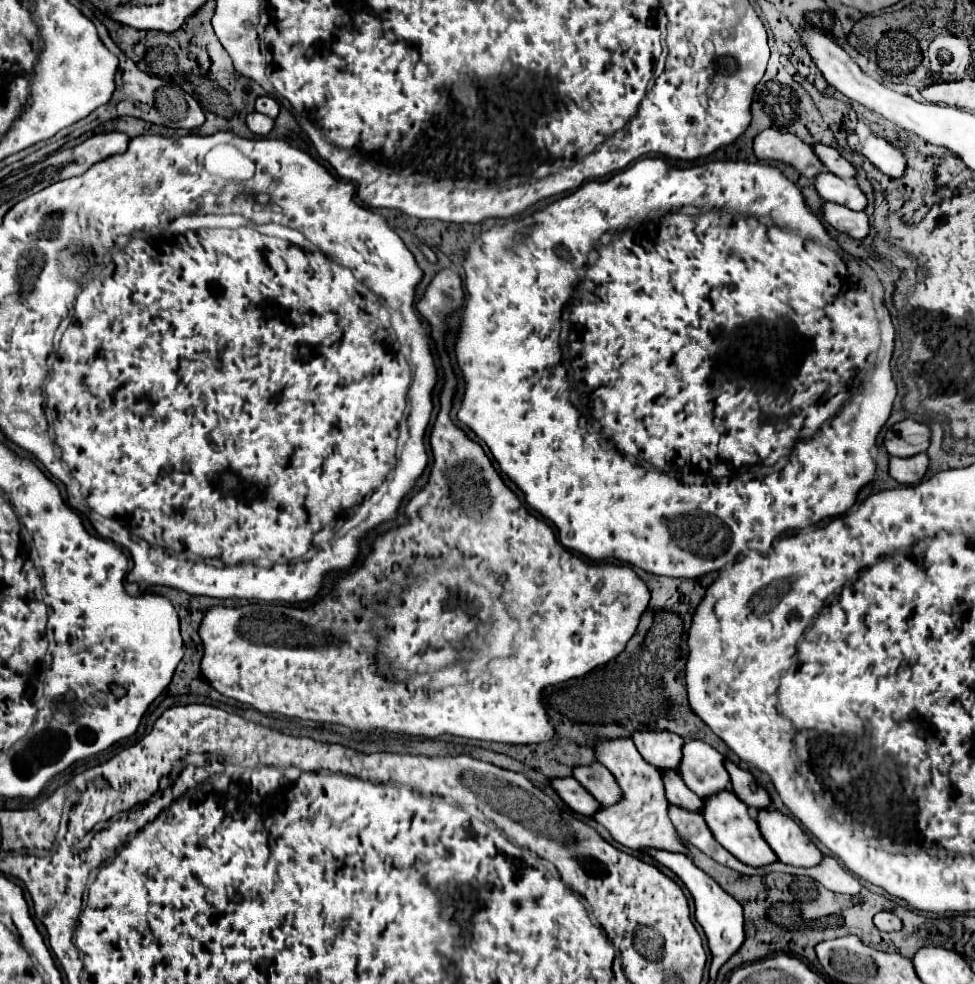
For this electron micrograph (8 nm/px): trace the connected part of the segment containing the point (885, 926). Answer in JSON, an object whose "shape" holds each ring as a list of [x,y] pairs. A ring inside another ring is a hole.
{"shape":[[[876,913],[874,915],[874,925],[880,929],[880,931],[898,931],[902,927],[900,919],[894,915],[894,913]]]}

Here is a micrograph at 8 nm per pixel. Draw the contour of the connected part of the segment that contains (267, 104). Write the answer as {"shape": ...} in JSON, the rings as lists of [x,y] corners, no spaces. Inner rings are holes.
{"shape":[[[270,95],[258,97],[258,99],[256,99],[256,111],[258,111],[258,113],[264,113],[264,115],[268,115],[268,117],[272,117],[272,119],[276,119],[276,115],[278,115],[278,103],[276,103],[276,99],[270,97]]]}

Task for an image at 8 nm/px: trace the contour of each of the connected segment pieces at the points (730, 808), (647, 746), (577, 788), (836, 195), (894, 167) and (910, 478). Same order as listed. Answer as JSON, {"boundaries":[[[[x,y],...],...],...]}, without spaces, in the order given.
{"boundaries":[[[[720,791],[720,795],[712,795],[712,799],[704,799],[704,811],[700,811],[700,815],[708,823],[716,841],[724,849],[728,849],[736,859],[740,859],[742,863],[760,867],[760,865],[768,865],[768,863],[776,861],[776,855],[770,851],[768,843],[760,835],[758,823],[752,817],[750,809],[732,791]]],[[[636,731],[636,735],[632,735],[632,741],[636,743],[636,749],[642,753],[642,757],[658,771],[678,771],[684,745],[684,739],[680,739],[680,735],[670,731]]],[[[560,777],[550,779],[550,787],[560,795],[560,799],[576,813],[594,815],[600,809],[600,803],[592,799],[592,795],[574,779],[574,777]]],[[[820,171],[814,179],[814,187],[822,199],[840,203],[852,211],[864,211],[866,207],[866,195],[852,179],[840,179],[828,171]]],[[[852,133],[848,135],[848,145],[852,151],[864,155],[874,167],[878,167],[882,173],[890,177],[900,177],[906,169],[906,157],[902,155],[902,151],[898,151],[888,141],[876,135],[860,139],[856,133]]],[[[920,453],[916,457],[890,457],[890,475],[902,485],[918,483],[928,469],[928,455]]]]}

